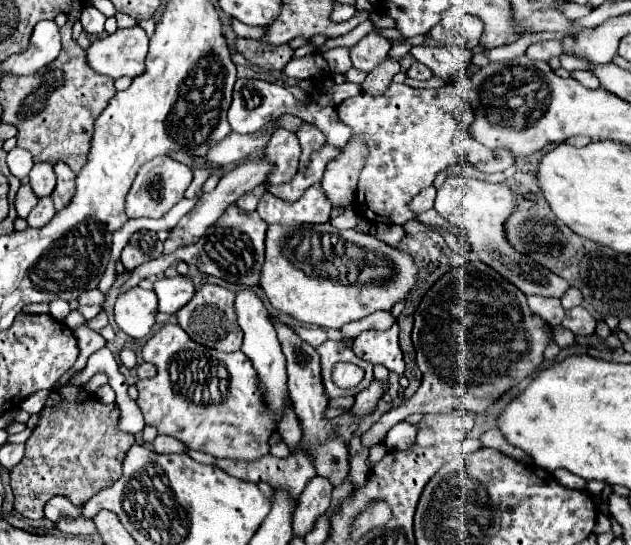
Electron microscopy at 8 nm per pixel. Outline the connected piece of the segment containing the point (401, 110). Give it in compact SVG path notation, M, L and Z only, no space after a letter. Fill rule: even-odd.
M391 84L385 94L369 96L359 94L355 98L347 98L339 104L337 114L339 118L351 126L353 134L363 134L369 144L369 156L365 168L359 174L357 186L357 204L361 206L359 214L369 222L387 222L387 224L405 224L413 220L415 214L409 212L409 200L419 194L423 188L431 186L433 180L441 170L457 162L469 162L481 172L503 172L505 168L513 166L513 156L507 148L485 148L479 144L469 132L469 124L475 120L475 112L469 100L457 94L459 84L445 84L441 88L411 88L407 84Z

